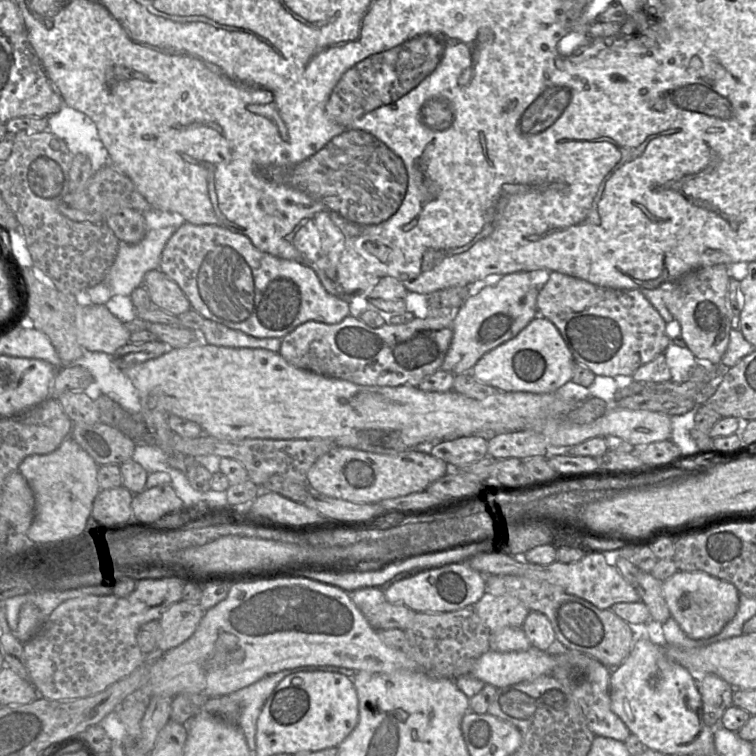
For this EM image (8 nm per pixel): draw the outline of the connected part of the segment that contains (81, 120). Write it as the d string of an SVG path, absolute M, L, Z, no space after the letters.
M67 105L46 117L47 131L63 139L72 155L84 154L91 162L92 174L110 164L110 156L93 120Z

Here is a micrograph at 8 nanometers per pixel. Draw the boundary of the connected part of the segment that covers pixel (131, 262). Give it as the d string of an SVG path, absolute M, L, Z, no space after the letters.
M167 226L160 229L148 230L144 238L135 244L120 242L117 255L105 278L95 286L86 288L86 293L95 304L105 304L115 295L130 296L132 291L143 285L145 274L159 268L160 257L165 244L178 227Z

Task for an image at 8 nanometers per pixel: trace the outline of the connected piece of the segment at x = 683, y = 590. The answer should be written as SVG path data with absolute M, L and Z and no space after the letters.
M677 571L663 581L662 591L671 617L690 638L712 637L722 631L735 616L739 605L739 592L734 584L706 572Z

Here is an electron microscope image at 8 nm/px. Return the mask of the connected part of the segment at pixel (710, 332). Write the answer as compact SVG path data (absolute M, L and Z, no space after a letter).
M716 264L694 269L669 284L659 286L664 289L663 300L666 307L681 325L681 337L686 346L698 360L709 360L715 365L721 363L732 330L728 312L728 285L730 279L727 265Z

